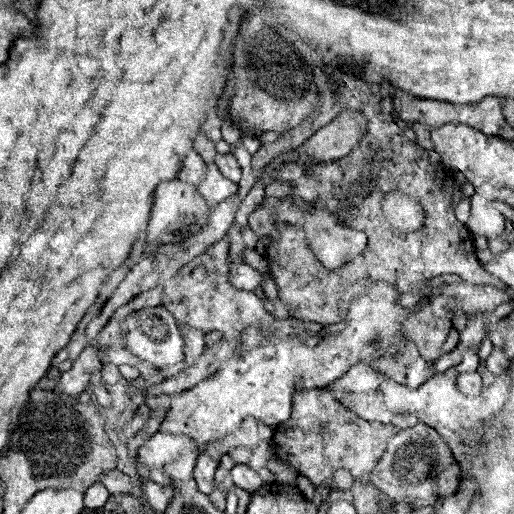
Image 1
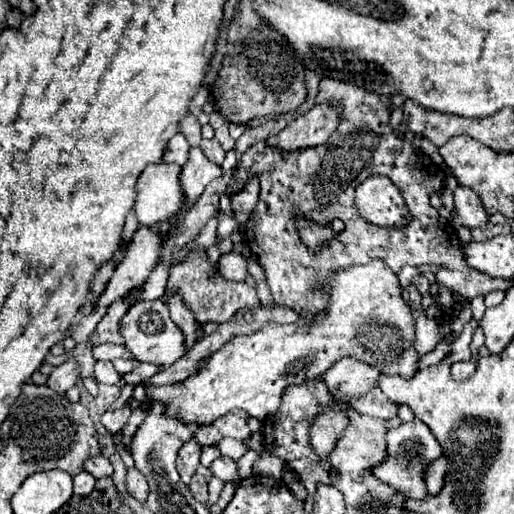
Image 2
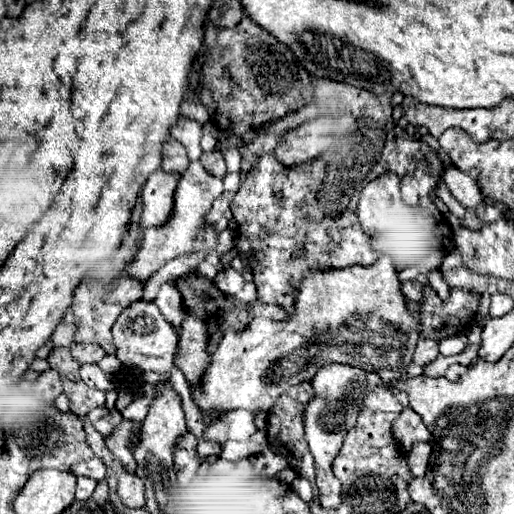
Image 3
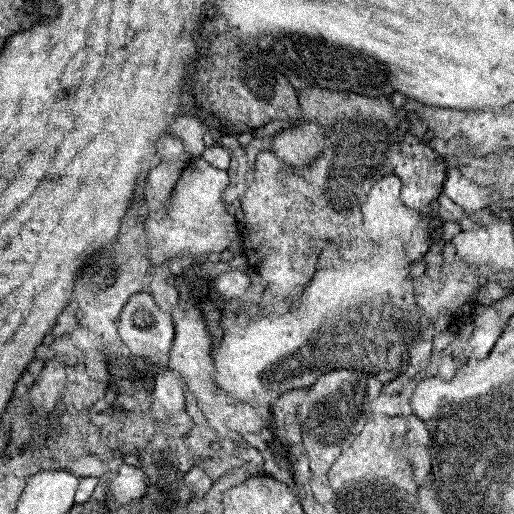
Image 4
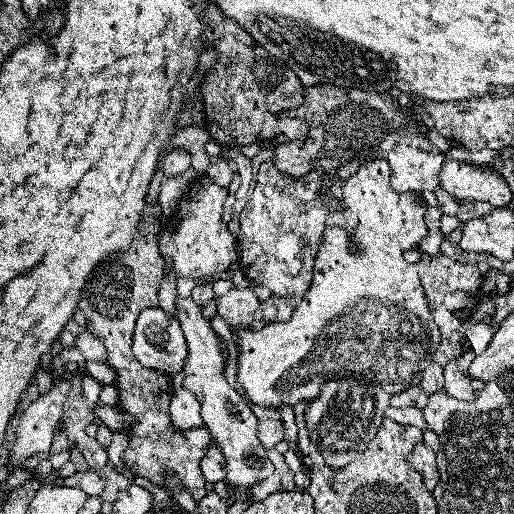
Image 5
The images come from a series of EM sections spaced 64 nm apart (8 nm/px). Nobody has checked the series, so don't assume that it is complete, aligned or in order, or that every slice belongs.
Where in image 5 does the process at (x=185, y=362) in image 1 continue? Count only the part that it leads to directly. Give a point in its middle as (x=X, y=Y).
(x=168, y=296)

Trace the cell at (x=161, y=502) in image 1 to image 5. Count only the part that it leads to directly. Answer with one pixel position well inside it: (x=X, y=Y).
(x=132, y=504)

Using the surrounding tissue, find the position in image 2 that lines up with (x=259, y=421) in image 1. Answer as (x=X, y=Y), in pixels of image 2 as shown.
(x=245, y=413)

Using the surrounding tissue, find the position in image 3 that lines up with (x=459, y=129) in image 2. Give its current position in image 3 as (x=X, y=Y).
(x=453, y=121)

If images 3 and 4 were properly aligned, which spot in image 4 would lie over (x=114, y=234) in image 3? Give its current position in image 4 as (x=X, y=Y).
(x=110, y=229)

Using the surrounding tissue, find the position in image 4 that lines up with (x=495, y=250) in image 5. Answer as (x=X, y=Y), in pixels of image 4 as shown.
(x=494, y=255)

